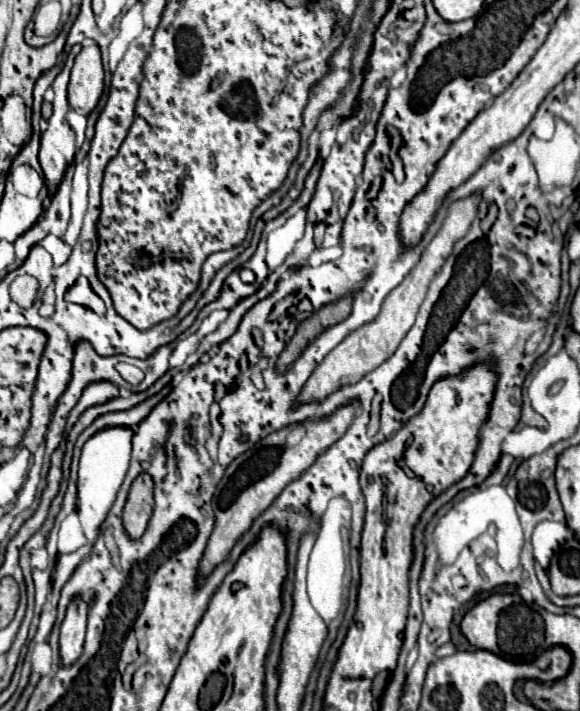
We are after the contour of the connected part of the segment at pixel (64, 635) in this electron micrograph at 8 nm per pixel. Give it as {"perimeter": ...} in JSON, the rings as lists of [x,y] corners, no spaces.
{"perimeter":[[[75,599],[65,615],[59,635],[59,655],[61,665],[73,665],[79,655],[83,653],[83,639],[85,639],[85,625],[87,625],[87,601]]]}

